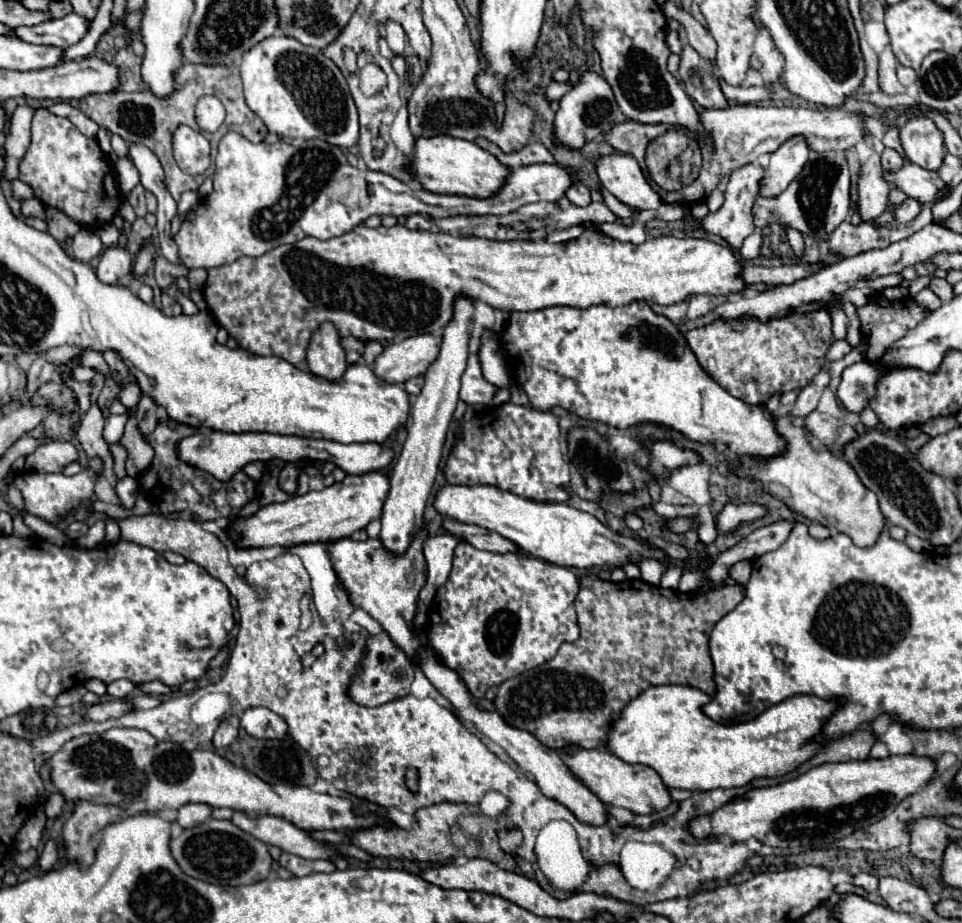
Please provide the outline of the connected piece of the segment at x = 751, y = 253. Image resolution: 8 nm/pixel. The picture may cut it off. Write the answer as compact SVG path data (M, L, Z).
M755 231L755 233L751 233L751 235L745 239L743 247L741 247L741 257L743 257L745 261L759 257L759 251L761 251L761 241L763 241L763 235L761 235L761 231Z

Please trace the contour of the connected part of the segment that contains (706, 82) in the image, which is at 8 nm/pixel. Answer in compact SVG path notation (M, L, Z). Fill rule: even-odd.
M683 45L679 63L679 81L685 93L705 109L727 107L727 99L719 89L713 61L703 59L691 45Z

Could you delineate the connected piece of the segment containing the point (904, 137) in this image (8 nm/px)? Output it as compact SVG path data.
M915 117L905 123L901 131L901 143L905 155L919 167L939 171L943 167L945 143L943 133L929 117Z

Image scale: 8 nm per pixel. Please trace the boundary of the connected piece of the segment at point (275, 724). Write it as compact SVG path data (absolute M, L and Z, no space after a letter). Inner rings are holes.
M249 707L241 715L241 727L257 739L287 739L289 725L265 707Z

